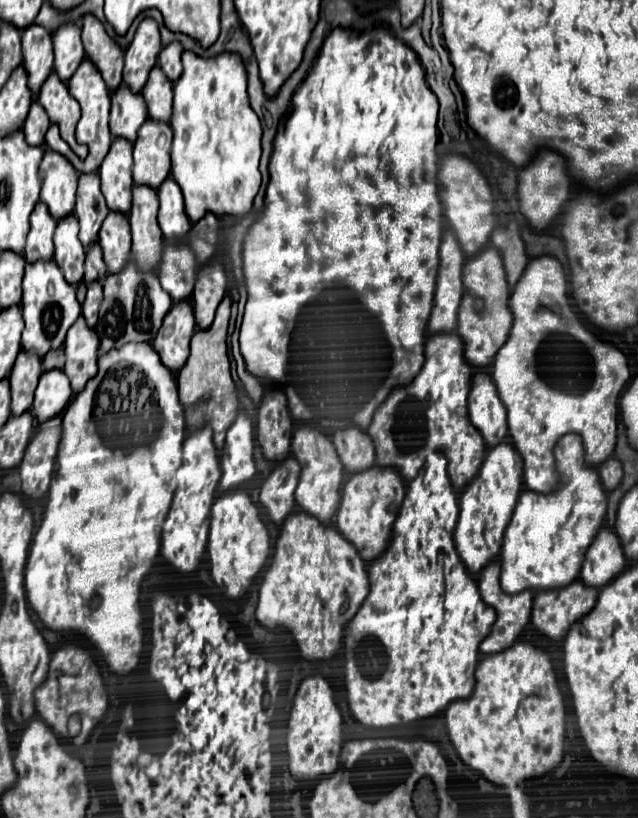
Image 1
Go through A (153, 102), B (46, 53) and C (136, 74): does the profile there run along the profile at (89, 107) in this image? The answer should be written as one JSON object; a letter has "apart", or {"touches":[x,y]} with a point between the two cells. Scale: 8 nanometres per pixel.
{"A":"apart","B":"apart","C":"apart"}

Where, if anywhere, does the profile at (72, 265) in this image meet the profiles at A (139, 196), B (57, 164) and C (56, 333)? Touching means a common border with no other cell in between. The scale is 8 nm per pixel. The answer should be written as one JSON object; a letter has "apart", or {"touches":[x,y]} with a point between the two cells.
{"A":"apart","B":{"touches":[65,215]},"C":{"touches":[62,272]}}

